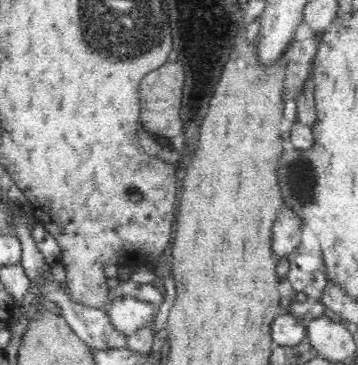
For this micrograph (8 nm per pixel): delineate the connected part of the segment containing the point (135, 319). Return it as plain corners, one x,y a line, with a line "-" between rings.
124,295
115,298
107,311
112,325
127,338
154,319
154,310
155,305
151,302

